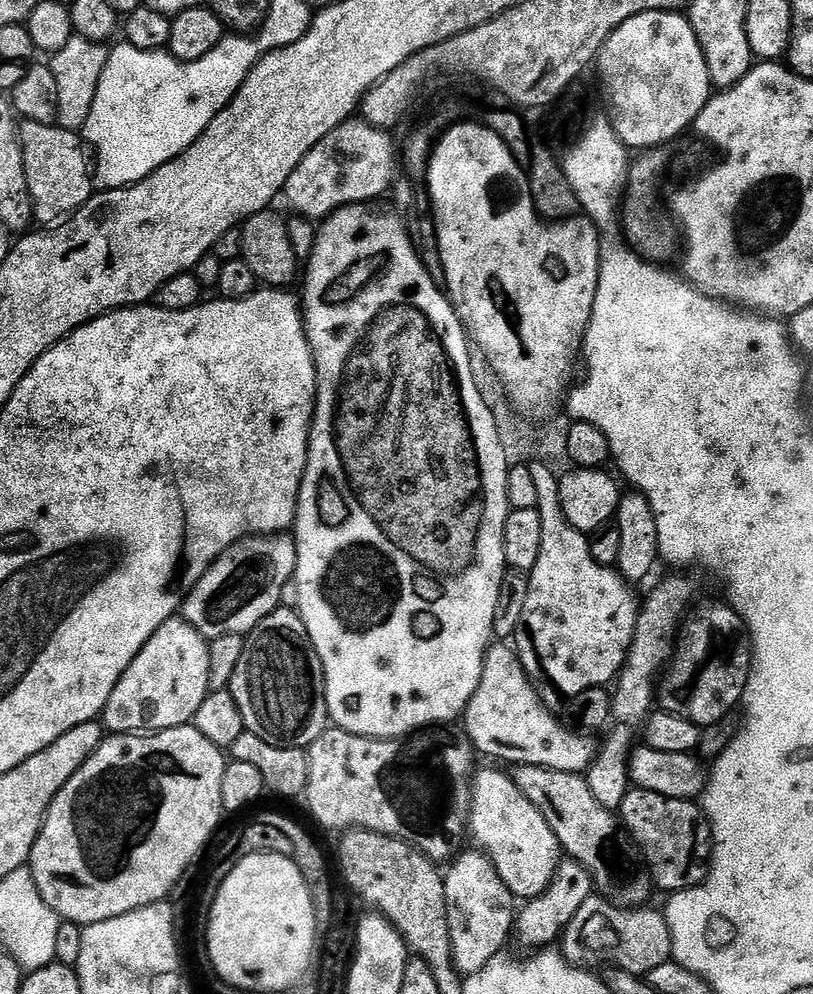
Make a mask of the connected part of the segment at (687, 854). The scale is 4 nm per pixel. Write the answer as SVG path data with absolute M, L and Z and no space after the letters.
M633 787L624 795L619 819L652 873L652 883L664 894L685 892L704 883L712 858L712 826L699 803L666 798L650 790Z

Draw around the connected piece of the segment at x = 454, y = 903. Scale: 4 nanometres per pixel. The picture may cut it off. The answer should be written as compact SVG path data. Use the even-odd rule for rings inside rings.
M461 851L451 861L452 869L444 876L452 962L456 971L465 977L482 970L491 959L505 951L504 943L513 935L518 911L517 897L498 878L491 862L482 852L471 851Z

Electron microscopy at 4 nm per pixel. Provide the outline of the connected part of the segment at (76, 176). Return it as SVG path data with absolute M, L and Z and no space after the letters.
M21 123L22 162L26 162L26 182L30 186L33 219L50 228L84 207L94 194L94 172L86 144L77 133L56 124Z

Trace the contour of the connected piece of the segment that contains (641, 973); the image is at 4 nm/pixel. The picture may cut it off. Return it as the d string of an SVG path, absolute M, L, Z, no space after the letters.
M599 895L589 896L586 902L582 902L582 910L574 914L574 918L562 933L562 955L569 967L577 969L587 969L588 948L600 960L605 960L613 969L620 969L629 972L632 976L641 978L647 977L650 970L655 970L657 966L669 963L672 960L672 935L668 929L668 923L663 911L652 909L652 906L645 906L637 910L627 910L616 908Z

